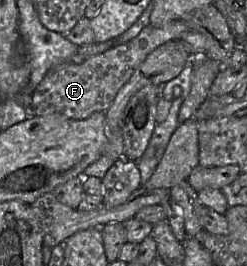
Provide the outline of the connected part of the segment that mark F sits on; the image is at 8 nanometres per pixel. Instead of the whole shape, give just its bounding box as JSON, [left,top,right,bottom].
[28,20,190,120]

